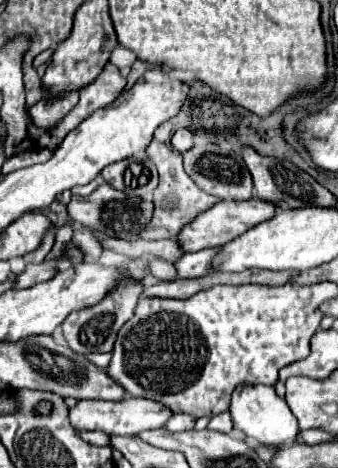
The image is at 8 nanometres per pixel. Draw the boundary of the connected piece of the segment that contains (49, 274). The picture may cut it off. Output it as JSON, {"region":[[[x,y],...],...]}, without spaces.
{"region":[[[42,262],[42,264],[28,264],[26,270],[20,274],[18,282],[14,284],[16,288],[30,288],[34,284],[40,284],[40,282],[46,282],[50,278],[54,278],[56,274],[56,266],[50,264],[50,262]]]}

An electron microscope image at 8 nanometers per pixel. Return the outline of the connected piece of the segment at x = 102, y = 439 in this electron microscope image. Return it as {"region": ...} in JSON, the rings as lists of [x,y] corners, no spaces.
{"region":[[[80,432],[82,438],[86,438],[86,442],[90,444],[98,444],[98,446],[112,446],[108,444],[110,442],[110,436],[106,432]]]}

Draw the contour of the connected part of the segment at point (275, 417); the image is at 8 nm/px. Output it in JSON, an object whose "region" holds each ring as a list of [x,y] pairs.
{"region":[[[250,384],[238,386],[232,392],[230,414],[232,414],[234,426],[240,428],[246,436],[254,438],[260,444],[284,446],[284,444],[296,442],[298,422],[296,422],[294,414],[290,412],[290,408],[286,406],[286,400],[282,400],[282,398],[276,396],[273,386],[250,386]]]}

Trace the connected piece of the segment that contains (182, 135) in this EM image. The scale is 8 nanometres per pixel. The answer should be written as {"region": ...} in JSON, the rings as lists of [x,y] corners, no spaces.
{"region":[[[188,128],[176,130],[174,136],[172,136],[172,146],[174,146],[176,150],[180,150],[180,152],[192,148],[192,146],[194,146],[194,132],[190,132]]]}

